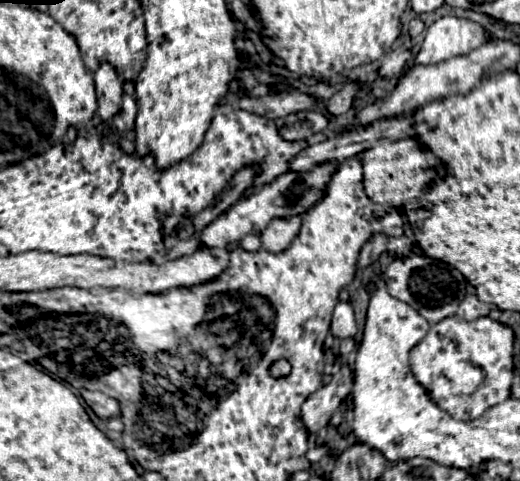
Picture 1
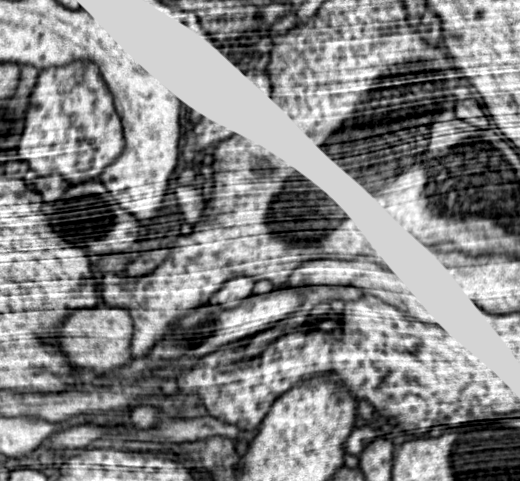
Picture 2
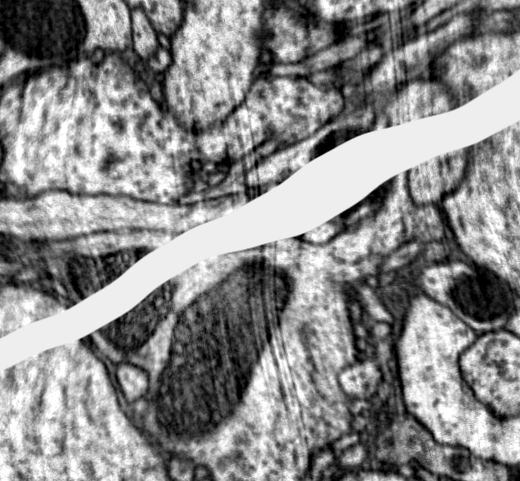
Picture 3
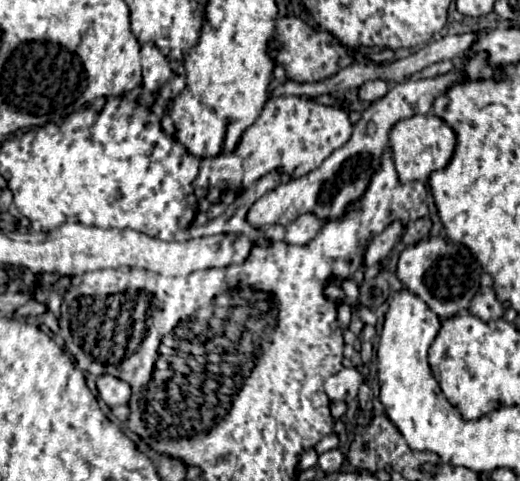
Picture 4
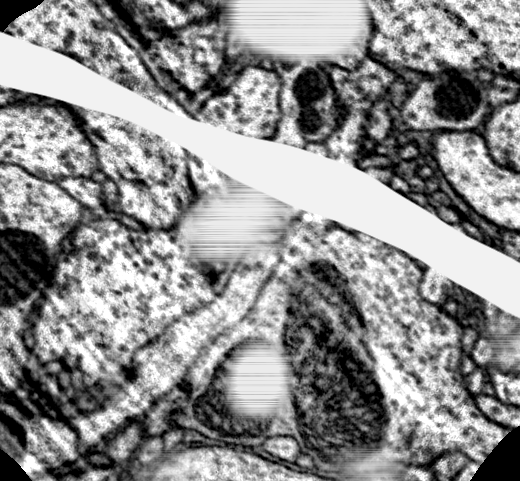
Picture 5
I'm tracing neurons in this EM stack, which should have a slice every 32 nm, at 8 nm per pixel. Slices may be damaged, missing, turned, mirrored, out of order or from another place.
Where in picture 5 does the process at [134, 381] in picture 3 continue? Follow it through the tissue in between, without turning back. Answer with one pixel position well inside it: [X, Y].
[287, 448]

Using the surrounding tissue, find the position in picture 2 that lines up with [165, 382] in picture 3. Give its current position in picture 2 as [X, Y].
[438, 106]

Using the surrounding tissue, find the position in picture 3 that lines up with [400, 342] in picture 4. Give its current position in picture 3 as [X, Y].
[427, 345]

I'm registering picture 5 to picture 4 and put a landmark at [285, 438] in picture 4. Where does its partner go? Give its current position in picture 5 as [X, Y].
[436, 370]

